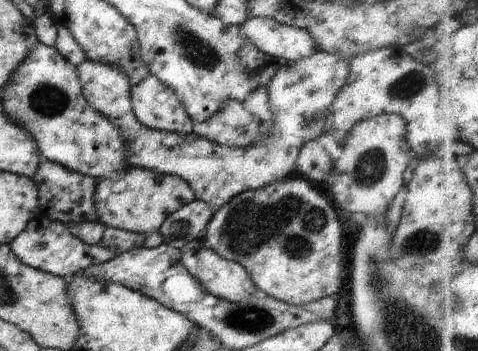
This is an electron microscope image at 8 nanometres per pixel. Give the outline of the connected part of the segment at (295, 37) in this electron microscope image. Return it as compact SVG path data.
M264 18L246 20L240 33L262 53L275 58L296 61L316 53L314 41L306 29L280 25L278 21Z

